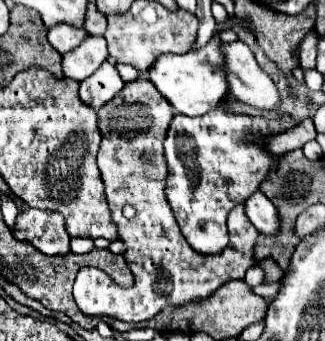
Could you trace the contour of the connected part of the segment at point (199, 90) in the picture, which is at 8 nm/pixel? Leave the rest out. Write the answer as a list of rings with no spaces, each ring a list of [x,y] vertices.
[[[228,16],[228,20],[224,24],[216,24],[214,36],[212,40],[194,52],[186,52],[186,54],[168,54],[168,56],[160,56],[160,60],[156,60],[156,64],[152,66],[152,70],[148,72],[150,82],[158,88],[158,92],[180,112],[186,116],[202,116],[206,112],[210,112],[212,108],[220,106],[222,102],[230,102],[232,94],[228,88],[228,80],[226,80],[226,64],[224,64],[224,52],[220,50],[222,40],[220,40],[220,32],[224,30],[232,30],[234,26],[240,28],[250,28],[244,20],[240,20],[238,16]]]

